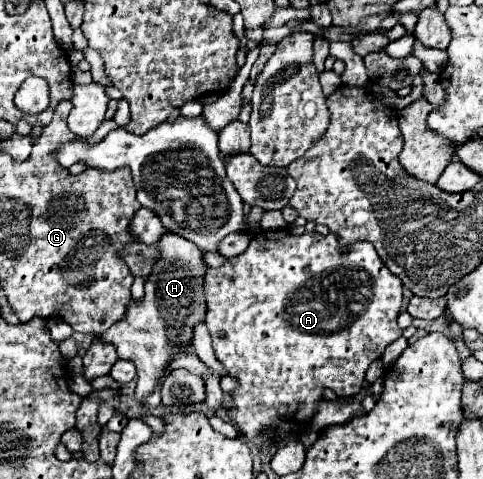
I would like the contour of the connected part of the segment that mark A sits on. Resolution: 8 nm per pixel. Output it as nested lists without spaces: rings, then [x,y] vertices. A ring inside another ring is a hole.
[[[259,231],[257,235],[253,235],[247,251],[243,251],[237,257],[227,259],[221,267],[209,267],[205,273],[205,301],[207,301],[207,329],[211,333],[213,339],[213,349],[215,349],[215,357],[223,363],[225,371],[229,377],[237,379],[237,387],[231,393],[233,401],[227,407],[231,421],[237,425],[239,435],[245,435],[255,447],[261,447],[263,441],[269,443],[269,457],[273,459],[273,455],[277,453],[277,449],[285,443],[285,435],[291,431],[303,431],[311,417],[317,413],[317,405],[323,401],[323,391],[331,389],[337,397],[353,397],[361,391],[363,383],[365,383],[365,371],[367,367],[375,361],[381,359],[385,347],[389,343],[393,343],[395,339],[401,337],[401,327],[397,325],[397,317],[399,317],[399,309],[401,309],[401,289],[403,283],[399,277],[395,277],[379,259],[377,251],[373,249],[371,243],[367,241],[359,241],[355,243],[349,253],[341,253],[339,251],[339,241],[333,233],[329,235],[319,235],[317,231],[305,231],[303,235],[293,235],[287,231]],[[281,419],[295,419],[295,423],[299,427],[277,427]]]

